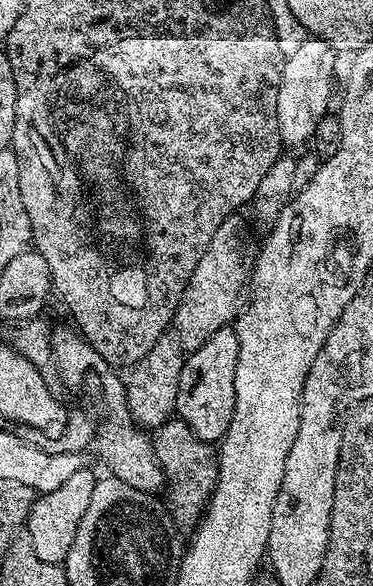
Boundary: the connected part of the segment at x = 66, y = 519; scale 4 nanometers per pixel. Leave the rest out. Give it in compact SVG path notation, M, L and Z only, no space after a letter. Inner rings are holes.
M84 470L73 474L62 486L57 486L57 490L36 495L27 516L25 539L33 546L33 554L46 564L62 565L66 561L69 546L73 546L73 538L77 536L77 526L81 526L81 518L85 518L85 510L89 510L96 479L96 473Z

